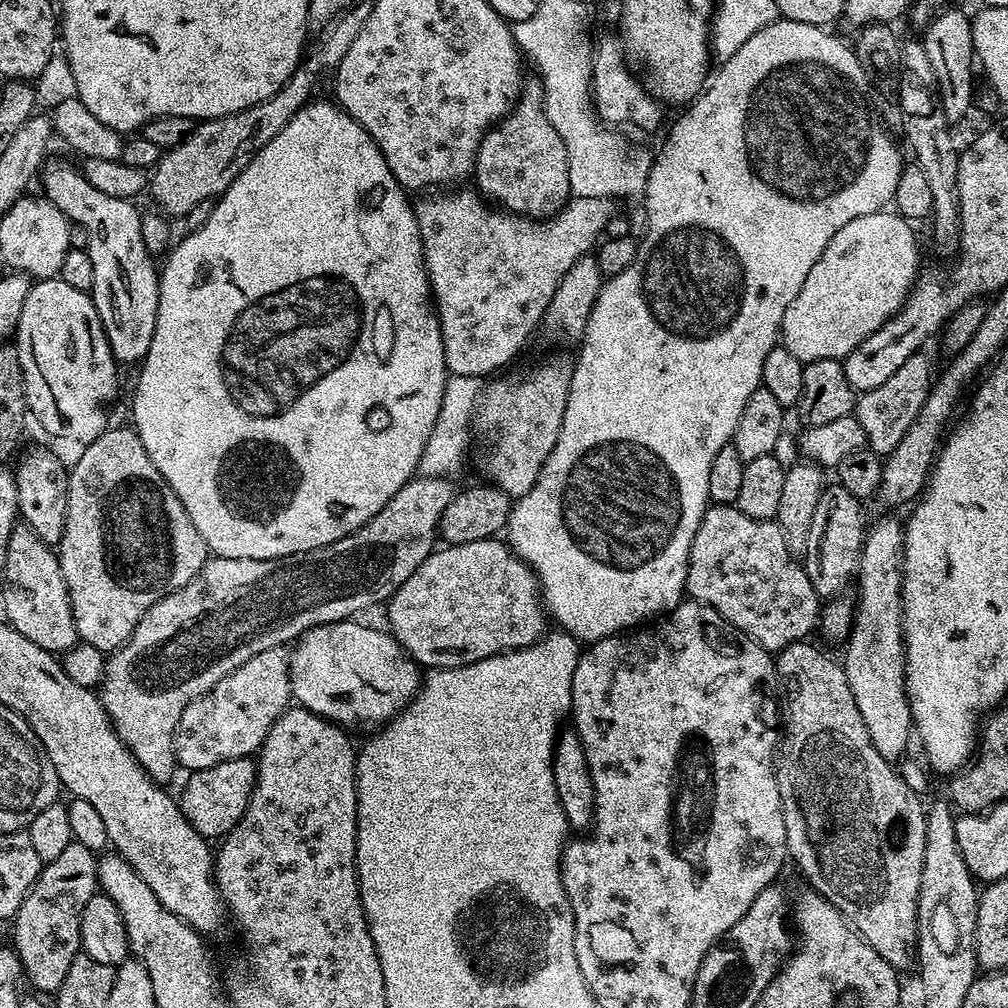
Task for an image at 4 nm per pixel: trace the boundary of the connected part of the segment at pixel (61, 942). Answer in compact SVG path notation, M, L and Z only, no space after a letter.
M73 843L54 858L54 862L43 865L34 882L34 886L26 894L22 906L16 911L11 921L12 941L11 947L20 960L23 975L37 988L35 991L54 994L62 986L66 974L70 971L70 962L74 962L76 956L81 955L80 947L80 923L82 922L82 910L86 910L86 902L90 902L92 896L97 895L98 885L96 882L97 853L86 850L86 846Z

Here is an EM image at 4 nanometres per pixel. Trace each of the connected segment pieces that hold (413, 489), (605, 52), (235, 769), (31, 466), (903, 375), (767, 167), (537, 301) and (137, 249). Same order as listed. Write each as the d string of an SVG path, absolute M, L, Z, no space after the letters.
M417 475L409 480L406 486L402 486L402 490L398 490L398 494L394 494L394 498L390 498L390 502L386 502L386 506L382 506L382 510L378 514L374 514L374 518L370 518L370 522L366 522L361 528L354 530L346 538L338 538L338 542L330 542L318 550L310 550L309 552L294 554L293 556L283 556L277 560L212 556L202 566L202 570L198 570L198 574L194 579L186 582L186 586L182 586L178 590L166 594L158 602L154 602L154 606L150 606L150 610L146 610L146 614L142 614L138 626L134 626L134 634L130 634L127 642L105 659L104 678L98 685L100 702L112 723L112 728L116 731L118 738L124 745L132 751L134 758L144 767L145 772L157 784L161 786L167 785L167 780L175 772L178 772L176 755L174 754L174 734L178 726L178 718L182 718L182 710L186 710L186 706L191 700L196 700L202 694L209 692L218 681L226 678L226 674L230 674L238 666L242 666L242 662L250 662L250 658L262 654L262 650L278 648L287 645L289 642L299 640L301 634L308 628L313 628L319 624L337 624L340 620L355 617L357 615L355 612L360 612L363 608L370 607L371 604L381 603L380 605L383 605L391 600L394 593L398 590L398 586L402 586L402 582L406 582L406 578L410 578L410 574L414 574L414 570L418 570L418 566L422 566L425 558L437 547L440 519L454 495L452 482L451 479L443 476Z
M615 35L604 36L595 41L592 54L592 102L597 116L609 126L629 124L632 128L652 132L660 124L662 104L641 83L638 76L636 81L635 75L637 73L630 67L624 49Z
M243 756L230 762L218 762L206 770L198 770L187 777L178 803L186 822L205 838L223 838L242 818L250 794L256 785L256 760Z
M32 448L14 468L18 490L18 516L38 539L49 546L59 545L66 526L66 498L69 469L48 448Z
M923 351L914 353L906 358L906 362L902 362L902 366L898 366L898 370L894 370L893 376L882 382L882 386L859 393L854 405L855 418L862 426L867 447L881 458L886 458L896 449L898 442L902 440L902 434L906 434L910 422L914 422L914 418L918 416L918 410L922 410L922 402L926 402L934 372L928 369L928 360L924 355Z
M778 18L770 26L758 30L758 34L754 34L754 38L749 38L746 42L742 42L742 46L738 46L738 54L734 54L729 60L723 61L719 65L720 69L717 72L715 69L710 83L695 100L691 101L691 104L684 110L686 112L682 113L673 122L672 129L669 130L668 137L664 140L664 145L657 152L654 152L652 156L652 165L648 171L648 181L644 187L642 197L644 208L648 211L648 225L644 228L644 237L642 235L639 237L634 262L630 262L630 266L626 266L626 270L607 277L601 283L600 293L590 310L590 318L584 327L584 335L578 341L580 353L577 354L576 360L574 356L574 363L572 364L572 381L570 382L570 390L566 398L566 414L558 434L558 442L554 446L554 450L550 450L550 458L546 458L546 462L542 466L534 486L526 495L519 497L511 505L506 525L506 533L508 532L506 543L515 552L517 558L523 560L531 568L532 573L536 575L536 583L540 586L540 595L547 615L551 619L553 616L560 623L557 625L563 631L569 632L577 642L601 640L607 636L623 633L625 630L635 629L653 618L660 618L672 612L685 599L686 589L684 582L688 573L690 546L694 542L694 534L698 534L698 526L702 522L704 511L710 507L708 498L710 462L714 462L714 454L718 454L718 450L722 450L722 446L730 443L734 434L734 426L738 426L738 418L742 418L742 410L745 408L750 394L754 394L754 390L761 387L762 362L766 362L766 354L770 354L770 350L777 347L778 337L780 336L780 323L786 314L786 306L790 306L790 302L794 302L794 294L798 294L798 290L802 290L802 282L806 282L806 274L810 274L810 266L814 266L814 262L818 262L818 258L822 258L822 250L826 250L830 238L834 238L834 234L838 234L838 230L842 230L842 226L846 226L846 222L854 222L854 218L862 218L862 214L874 214L887 209L893 203L902 167L900 148L892 141L893 133L886 127L878 108L876 112L875 106L872 105L873 85L870 83L870 73L868 69L862 66L860 59L856 57L855 47L848 45L847 48L838 37L831 36L828 32L831 31L819 24L794 22L783 18Z
M444 190L420 198L425 200L415 201L418 234L422 238L424 265L432 288L436 317L440 319L444 361L449 373L488 378L507 369L507 364L531 338L532 331L541 327L558 282L562 282L566 270L570 270L578 258L589 255L597 247L608 220L618 212L618 204L613 199L572 196L559 212L535 220L489 206L479 191L456 191L460 190Z
M49 159L42 169L43 195L64 212L72 224L86 230L87 250L90 262L94 262L94 286L90 295L98 310L112 357L120 366L139 365L150 350L150 338L154 338L160 293L157 261L142 242L139 225L141 209L136 209L132 200L110 198L110 194L102 194L102 190L90 186L77 165L75 168L60 159Z

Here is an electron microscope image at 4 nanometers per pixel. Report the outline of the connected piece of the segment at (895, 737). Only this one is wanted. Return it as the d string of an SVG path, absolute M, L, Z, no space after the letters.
M884 516L873 528L871 525L867 529L860 551L860 562L854 573L856 596L854 595L852 632L842 648L846 682L850 682L850 694L854 694L854 702L858 702L858 714L862 714L862 722L866 722L870 742L874 742L874 750L878 750L878 754L882 754L882 758L889 762L899 761L904 756L902 754L908 748L908 735L911 737L914 732L908 693L904 691L904 625L900 603L903 547L904 524L894 517Z

